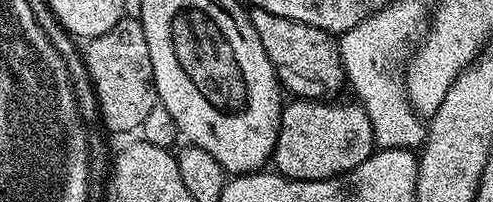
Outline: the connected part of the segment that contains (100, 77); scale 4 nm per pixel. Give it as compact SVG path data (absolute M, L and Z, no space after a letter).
M123 16L104 36L87 38L80 51L97 98L97 108L104 108L100 121L114 134L141 131L148 112L159 105L152 56L148 52L148 36L144 36L141 18Z

